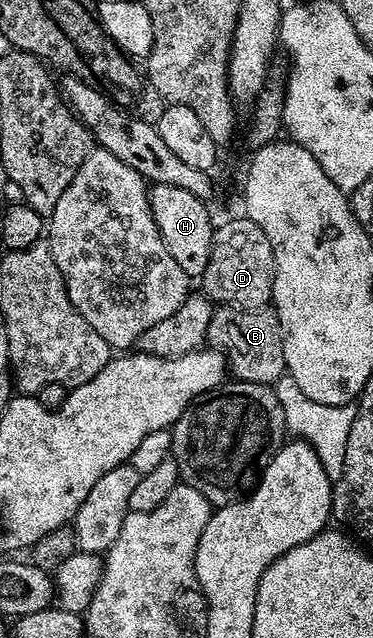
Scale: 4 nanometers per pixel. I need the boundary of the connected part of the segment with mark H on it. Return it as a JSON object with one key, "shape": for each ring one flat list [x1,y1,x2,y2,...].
{"shape":[[173,184,152,185,149,193,153,220,157,220,157,228,161,232,161,240,165,240,165,248,169,248,169,256,177,260,181,272,185,272,188,278,202,279,205,264,209,264,209,248,215,235,215,226,207,211,208,203,193,196,193,192,185,192,185,188,173,188]]}

